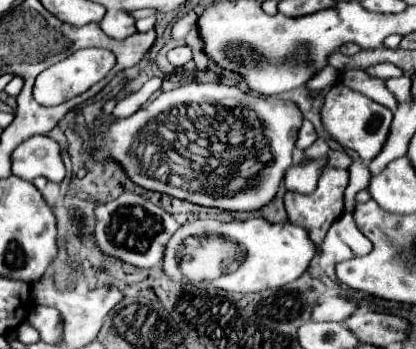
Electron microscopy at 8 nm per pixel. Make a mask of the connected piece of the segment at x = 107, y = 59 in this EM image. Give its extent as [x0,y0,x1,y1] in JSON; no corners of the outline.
[33,48,115,106]

